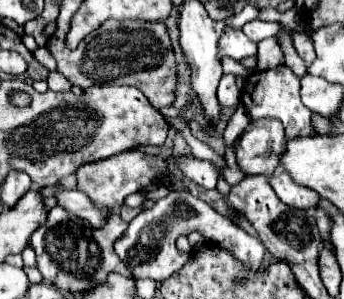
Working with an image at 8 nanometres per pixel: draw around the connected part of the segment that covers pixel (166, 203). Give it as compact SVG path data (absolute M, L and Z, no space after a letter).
M170 191L168 197L156 201L152 209L146 209L136 219L132 219L130 229L114 243L114 249L116 249L116 255L134 271L136 279L150 277L160 283L176 271L174 241L180 235L190 235L192 231L202 233L206 241L218 243L220 247L238 255L238 259L248 261L254 269L260 269L260 261L266 251L260 239L248 235L242 227L234 225L230 219L216 215L216 211L208 203L196 199L190 193L176 193L176 191Z

